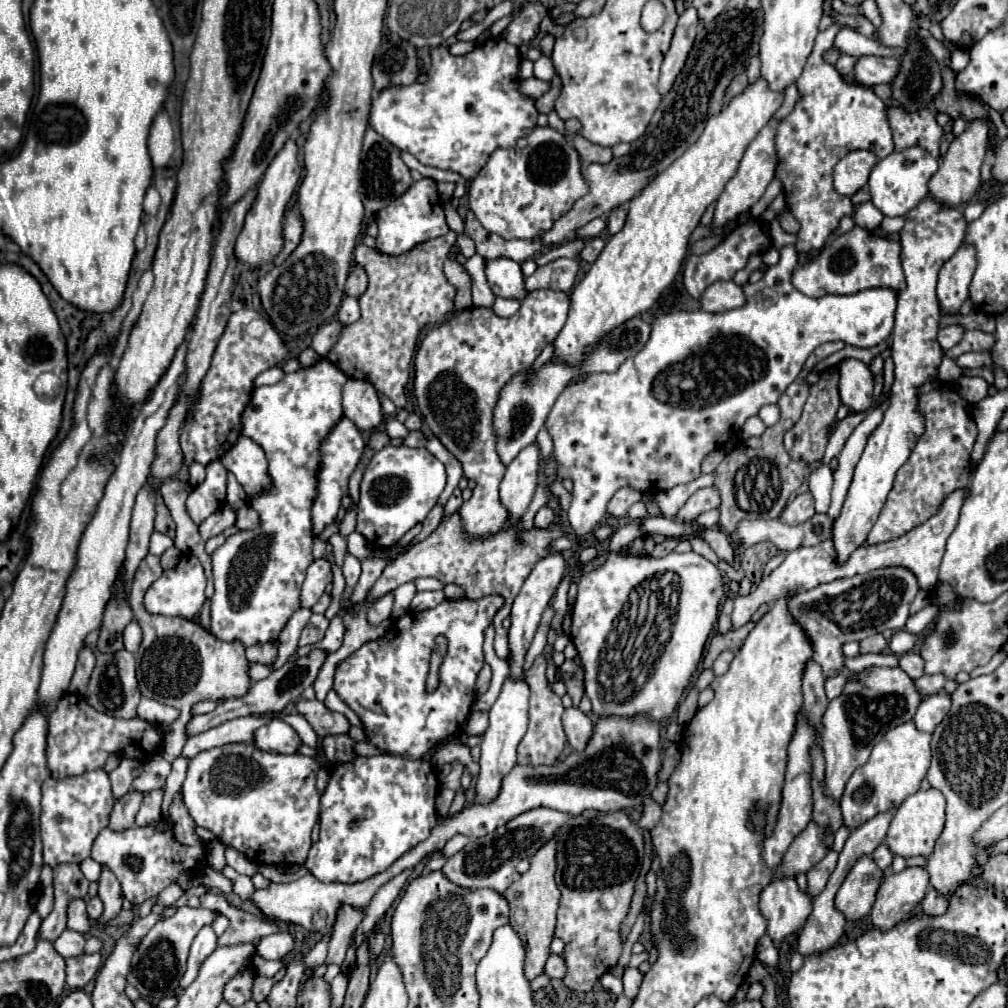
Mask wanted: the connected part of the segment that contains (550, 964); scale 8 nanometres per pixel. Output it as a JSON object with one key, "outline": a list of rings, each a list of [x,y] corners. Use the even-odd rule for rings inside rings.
{"outline":[[[550,954],[544,972],[546,972],[548,978],[562,978],[564,976],[564,960],[562,960],[562,956]]]}

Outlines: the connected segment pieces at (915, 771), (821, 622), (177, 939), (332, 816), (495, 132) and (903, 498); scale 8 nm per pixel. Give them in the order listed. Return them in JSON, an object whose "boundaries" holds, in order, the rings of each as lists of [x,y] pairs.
{"boundaries":[[[[912,720],[888,730],[888,734],[884,734],[884,738],[874,746],[868,762],[856,768],[846,784],[840,800],[844,824],[856,828],[884,812],[890,804],[900,804],[906,796],[918,792],[930,766],[930,740],[932,736],[928,732],[920,732]]],[[[882,568],[862,576],[840,578],[824,586],[794,594],[790,600],[792,616],[802,624],[814,646],[814,662],[822,666],[824,678],[834,678],[846,668],[846,656],[842,646],[846,642],[860,642],[868,636],[884,632],[888,628],[904,628],[908,620],[908,608],[918,594],[918,582],[906,568]]],[[[182,906],[172,918],[166,918],[162,922],[156,922],[152,932],[148,932],[136,954],[132,956],[132,968],[128,974],[128,984],[132,984],[142,998],[150,998],[152,1004],[166,996],[174,996],[174,990],[178,988],[178,982],[186,970],[186,958],[192,940],[200,932],[202,926],[212,924],[216,918],[216,912],[206,910],[206,908],[188,908]]],[[[384,752],[378,756],[358,756],[352,762],[334,766],[328,788],[320,798],[320,838],[308,852],[304,862],[306,870],[320,882],[340,884],[356,884],[388,870],[388,866],[402,858],[412,846],[424,842],[432,826],[436,826],[438,814],[434,802],[438,792],[440,782],[436,768],[424,760],[408,760]]],[[[500,36],[488,38],[464,56],[450,54],[448,46],[442,44],[432,50],[432,64],[428,66],[426,82],[414,82],[412,86],[390,86],[380,90],[378,96],[372,98],[368,126],[372,126],[382,138],[392,142],[392,146],[416,156],[422,164],[452,170],[464,180],[472,182],[472,178],[476,178],[476,174],[484,168],[484,162],[488,162],[492,150],[514,150],[516,142],[536,128],[536,100],[520,92],[518,66],[520,50]]],[[[944,384],[942,392],[926,392],[920,396],[920,410],[926,416],[926,432],[918,438],[910,458],[898,470],[894,486],[888,494],[888,500],[868,534],[870,544],[880,544],[888,540],[896,540],[912,528],[924,524],[936,510],[940,510],[940,502],[952,490],[966,488],[970,482],[970,452],[976,442],[976,424],[968,414],[966,402],[958,396],[952,384]]]]}

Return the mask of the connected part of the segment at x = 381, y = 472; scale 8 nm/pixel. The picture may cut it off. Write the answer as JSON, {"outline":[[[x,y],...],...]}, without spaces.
{"outline":[[[386,446],[376,452],[360,484],[356,530],[374,546],[388,548],[434,508],[446,484],[444,464],[426,448]]]}

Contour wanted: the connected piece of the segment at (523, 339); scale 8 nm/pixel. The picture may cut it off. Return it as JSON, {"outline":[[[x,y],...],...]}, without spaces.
{"outline":[[[554,290],[530,292],[512,318],[498,318],[492,308],[472,306],[460,310],[460,316],[446,324],[432,328],[416,352],[414,394],[418,408],[434,436],[462,462],[464,476],[476,480],[472,498],[460,508],[464,530],[470,536],[498,532],[510,518],[498,496],[506,466],[496,454],[492,436],[492,408],[498,390],[512,374],[534,364],[542,348],[560,334],[568,310],[568,294]]]}

